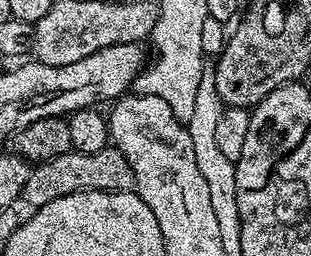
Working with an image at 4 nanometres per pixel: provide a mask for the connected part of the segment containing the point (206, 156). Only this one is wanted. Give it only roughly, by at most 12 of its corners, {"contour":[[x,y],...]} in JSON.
{"contour":[[213,68],[199,78],[187,122],[219,235],[237,221],[236,163],[215,143],[222,104]]}

